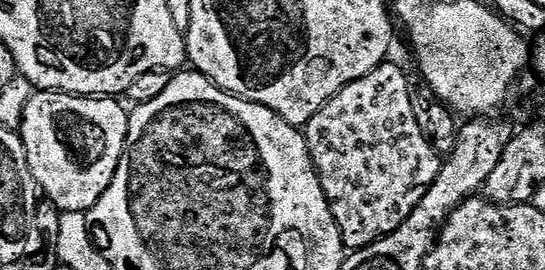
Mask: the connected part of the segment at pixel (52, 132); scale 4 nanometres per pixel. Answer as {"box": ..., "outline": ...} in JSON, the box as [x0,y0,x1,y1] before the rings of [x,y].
{"box":[17,90,128,215],"outline":[[[39,90],[32,93],[29,104],[25,106],[25,116],[17,131],[25,144],[29,168],[35,177],[42,197],[60,212],[86,215],[101,200],[109,188],[113,176],[127,150],[128,111],[111,96],[80,96],[65,94],[58,90]]]}

